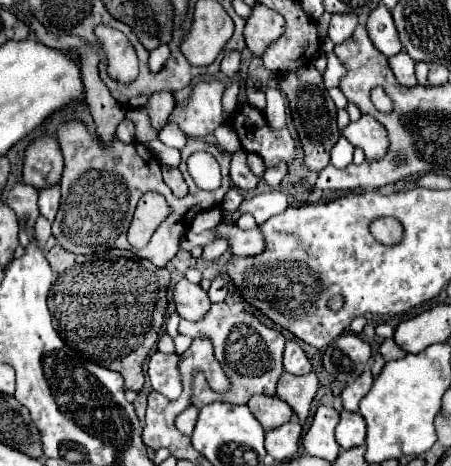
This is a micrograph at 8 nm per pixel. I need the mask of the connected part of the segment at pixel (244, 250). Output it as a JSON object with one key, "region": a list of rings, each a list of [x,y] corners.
{"region":[[[220,223],[214,229],[214,235],[216,235],[216,239],[228,241],[232,255],[258,255],[258,251],[262,251],[262,247],[264,247],[258,227],[252,231],[242,231],[236,225]]]}

